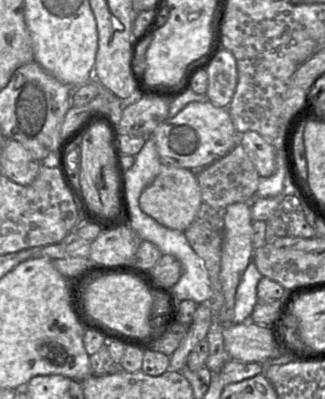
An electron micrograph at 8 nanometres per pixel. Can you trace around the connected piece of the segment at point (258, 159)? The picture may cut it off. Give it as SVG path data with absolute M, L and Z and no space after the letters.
M255 131L239 135L239 143L246 151L260 177L271 176L276 170L275 147Z

